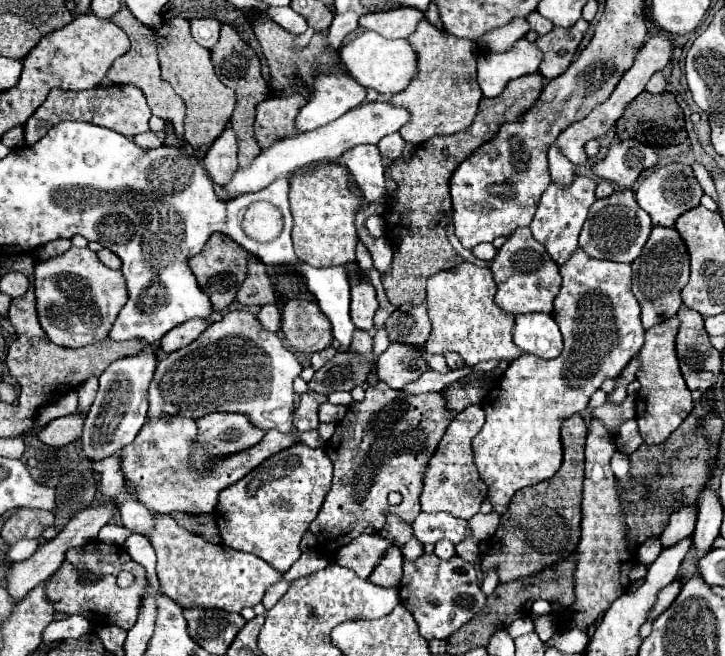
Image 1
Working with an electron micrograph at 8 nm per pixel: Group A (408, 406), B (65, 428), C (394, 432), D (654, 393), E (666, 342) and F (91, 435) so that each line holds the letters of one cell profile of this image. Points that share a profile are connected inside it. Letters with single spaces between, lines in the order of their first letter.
A C
B
D E
F

